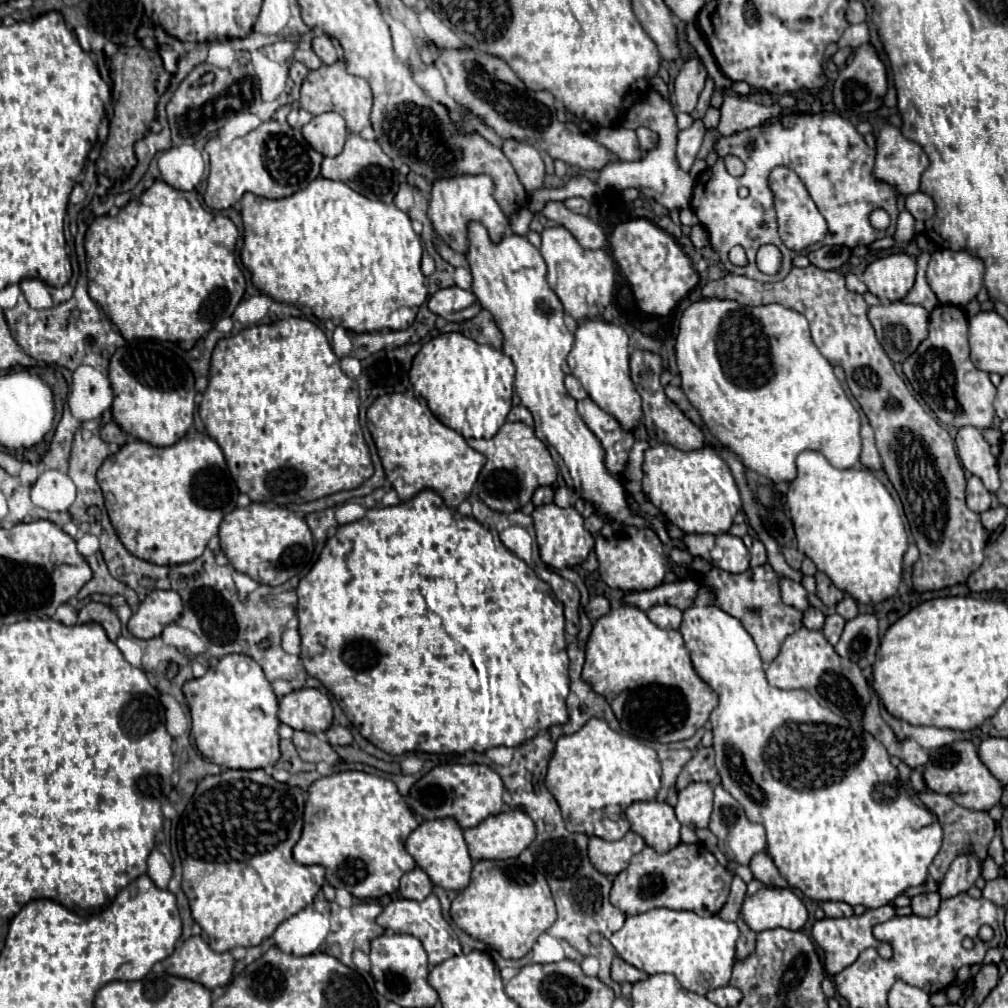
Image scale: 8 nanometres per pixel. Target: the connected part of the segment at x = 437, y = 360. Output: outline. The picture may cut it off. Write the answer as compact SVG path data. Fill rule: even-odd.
M442 333L424 343L414 357L410 383L444 425L466 439L492 439L512 407L514 363L492 345L480 345L462 333Z

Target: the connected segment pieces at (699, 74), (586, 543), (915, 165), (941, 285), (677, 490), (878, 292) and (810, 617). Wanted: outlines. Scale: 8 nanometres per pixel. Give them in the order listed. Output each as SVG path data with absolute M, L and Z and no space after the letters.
M692 57L682 65L682 69L674 81L674 97L676 97L678 111L692 113L696 109L698 95L704 89L706 77L708 77L708 73L706 73L706 67L700 57Z
M554 503L540 505L540 507L534 509L532 519L534 519L534 529L536 529L536 541L538 541L540 557L542 557L542 561L546 565L550 565L554 569L580 565L588 557L592 547L594 547L594 537L584 527L584 519L574 507L562 509L558 505L554 505Z
M886 125L880 129L880 133L876 137L876 161L874 161L874 169L872 169L874 179L894 187L894 191L898 195L910 195L910 193L918 191L920 175L924 173L926 167L928 167L928 155L924 153L924 149L920 149L920 145L904 139L900 129L896 129L892 125Z
M938 249L932 253L926 277L942 305L968 305L982 289L982 261L964 251Z
M656 445L644 453L644 495L684 533L726 533L740 511L740 493L728 463L712 449L680 451L672 445Z
M906 253L876 259L864 271L864 283L872 295L886 301L900 301L914 285L916 259Z
M808 607L804 611L804 627L808 627L808 629L822 629L824 619L826 619L826 615L816 607Z

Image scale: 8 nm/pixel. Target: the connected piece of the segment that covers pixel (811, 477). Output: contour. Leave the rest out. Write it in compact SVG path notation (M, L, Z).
M802 451L796 459L798 475L790 483L788 509L798 539L798 549L824 571L832 583L854 597L858 603L880 603L898 591L902 579L902 555L908 537L898 507L888 489L870 469L836 469L820 451Z

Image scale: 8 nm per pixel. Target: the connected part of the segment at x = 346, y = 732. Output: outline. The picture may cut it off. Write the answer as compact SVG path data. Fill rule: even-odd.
M332 725L328 731L326 731L326 737L328 737L328 743L332 745L332 747L338 747L338 745L350 745L352 743L352 733L350 733L350 729L346 729L346 727L336 727L336 725Z

